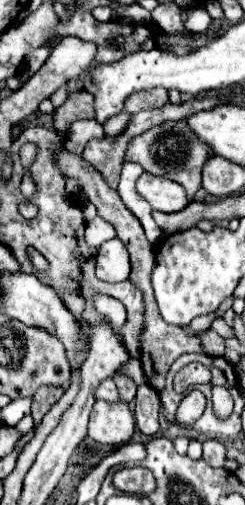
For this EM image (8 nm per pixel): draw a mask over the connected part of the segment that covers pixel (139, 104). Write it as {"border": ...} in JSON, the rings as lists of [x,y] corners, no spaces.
{"border":[[[158,89],[158,91],[138,91],[136,95],[132,95],[132,99],[128,99],[126,103],[126,111],[128,113],[138,113],[144,109],[156,109],[156,107],[164,107],[168,103],[168,91],[166,89]]]}

